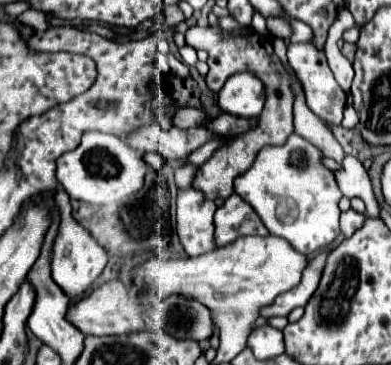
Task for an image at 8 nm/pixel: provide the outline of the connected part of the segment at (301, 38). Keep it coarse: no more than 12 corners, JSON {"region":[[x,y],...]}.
{"region":[[291,21],[293,43],[311,41],[311,27]]}

